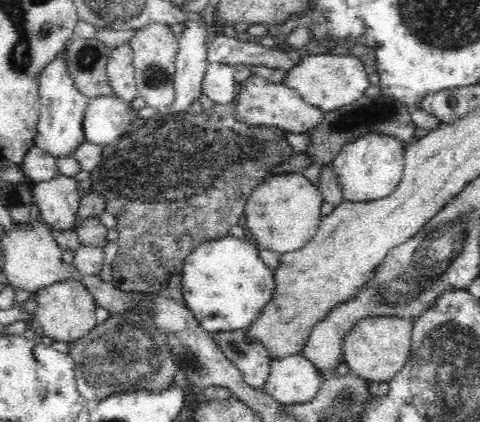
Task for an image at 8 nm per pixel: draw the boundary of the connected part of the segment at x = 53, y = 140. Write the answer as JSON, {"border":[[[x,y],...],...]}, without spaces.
{"border":[[[66,49],[62,50],[39,75],[39,120],[35,145],[57,157],[68,157],[86,139],[83,119],[89,98],[78,91],[72,76],[66,71]]]}

